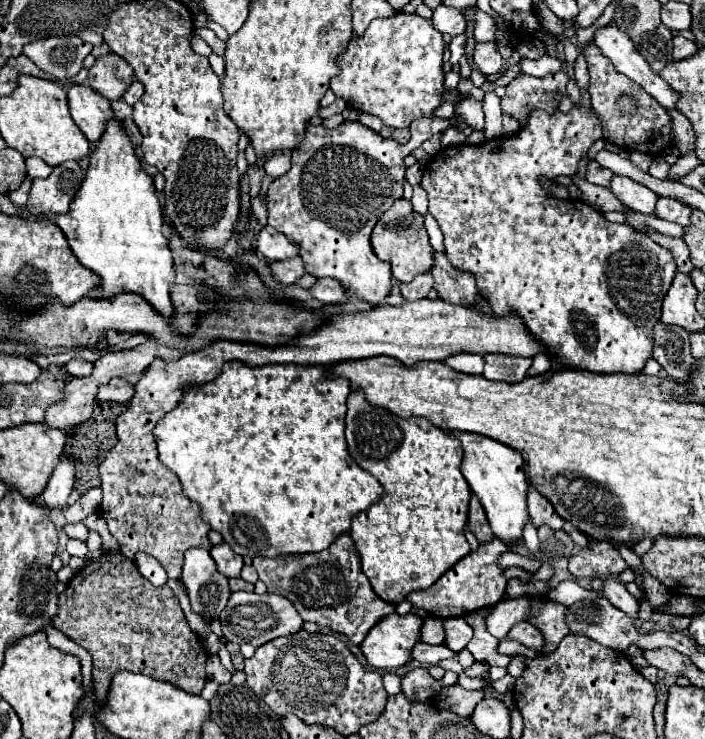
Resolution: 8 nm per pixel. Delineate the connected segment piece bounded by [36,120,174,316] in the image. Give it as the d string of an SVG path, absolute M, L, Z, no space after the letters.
M110 120L104 136L96 142L90 168L70 210L56 218L54 214L40 214L36 218L48 218L64 232L78 262L100 276L102 298L112 298L120 292L140 294L158 314L172 316L170 286L174 282L174 260L162 234L162 206L152 178L134 156L122 122Z

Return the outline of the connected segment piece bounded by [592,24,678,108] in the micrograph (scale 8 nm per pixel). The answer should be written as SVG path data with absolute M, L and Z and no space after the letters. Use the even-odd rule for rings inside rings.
M606 24L594 32L592 42L620 74L640 84L664 108L676 106L676 100L678 100L676 92L672 92L668 84L664 84L664 80L660 80L660 76L648 68L648 62L632 48L632 42L628 40L628 36L624 36L624 32L620 32L612 24Z

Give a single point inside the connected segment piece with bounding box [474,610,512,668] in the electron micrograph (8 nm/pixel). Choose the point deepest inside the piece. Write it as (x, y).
(486, 645)

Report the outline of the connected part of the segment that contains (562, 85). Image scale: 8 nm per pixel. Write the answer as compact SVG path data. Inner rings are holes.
M564 70L554 74L548 74L544 78L534 76L516 76L506 86L506 96L502 98L502 112L520 120L520 126L526 126L526 118L532 110L544 110L548 114L554 114L566 96L566 84L568 74Z

